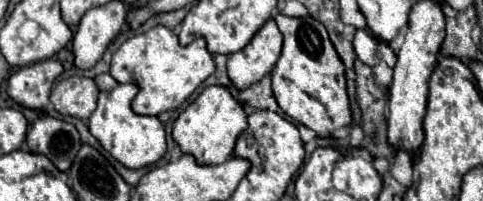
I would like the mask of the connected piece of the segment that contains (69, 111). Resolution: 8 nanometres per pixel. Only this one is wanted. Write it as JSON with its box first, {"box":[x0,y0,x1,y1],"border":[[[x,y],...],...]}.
{"box":[51,77,99,121],"border":[[[69,77],[57,83],[51,91],[51,103],[61,115],[71,115],[87,121],[97,107],[99,87],[91,77]]]}

